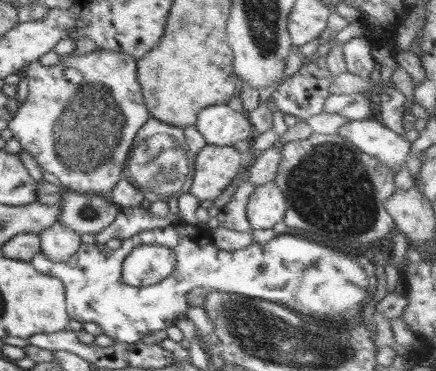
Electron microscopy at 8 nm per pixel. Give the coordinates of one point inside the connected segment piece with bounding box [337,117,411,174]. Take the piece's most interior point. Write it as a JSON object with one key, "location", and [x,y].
{"location":[370,135]}

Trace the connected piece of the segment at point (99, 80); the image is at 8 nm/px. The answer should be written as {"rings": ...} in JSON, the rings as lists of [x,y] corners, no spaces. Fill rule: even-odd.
{"rings":[[[97,49],[94,52],[84,54],[84,56],[69,56],[66,55],[60,63],[56,66],[42,66],[40,62],[29,64],[26,72],[28,80],[29,93],[14,118],[7,122],[7,128],[13,132],[13,137],[19,140],[23,149],[35,158],[39,166],[44,170],[54,174],[60,180],[61,189],[69,190],[73,193],[82,194],[106,194],[114,189],[114,185],[123,176],[122,169],[129,159],[132,145],[134,144],[134,137],[140,127],[151,117],[146,105],[144,104],[143,94],[141,93],[141,86],[137,79],[137,67],[134,58],[126,56],[124,52],[102,52]],[[65,68],[76,68],[82,73],[83,81],[79,85],[73,85],[64,78]]]}

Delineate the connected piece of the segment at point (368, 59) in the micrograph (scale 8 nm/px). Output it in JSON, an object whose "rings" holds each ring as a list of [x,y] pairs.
{"rings":[[[366,36],[351,38],[342,45],[342,58],[348,72],[359,77],[370,76],[374,70],[371,46],[370,42],[366,42]]]}

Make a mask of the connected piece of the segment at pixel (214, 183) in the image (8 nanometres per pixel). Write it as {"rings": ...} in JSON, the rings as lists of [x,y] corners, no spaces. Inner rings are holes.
{"rings":[[[206,144],[195,155],[190,194],[201,201],[215,201],[232,184],[245,158],[233,147]]]}

